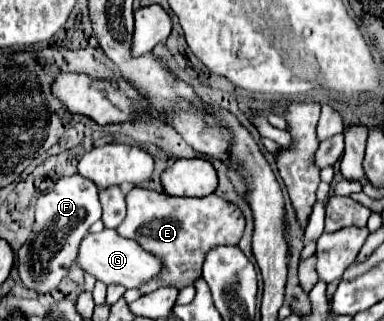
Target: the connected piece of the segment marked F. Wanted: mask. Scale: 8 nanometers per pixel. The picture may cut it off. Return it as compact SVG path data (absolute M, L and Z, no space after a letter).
M79 173L71 177L61 177L51 191L43 193L37 199L31 239L17 251L17 271L21 283L39 295L53 291L75 261L81 239L87 235L89 227L99 219L101 205L97 185L81 177Z

